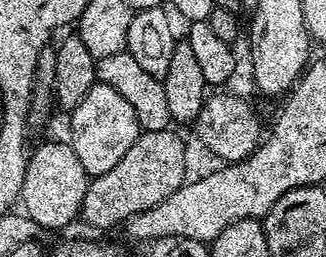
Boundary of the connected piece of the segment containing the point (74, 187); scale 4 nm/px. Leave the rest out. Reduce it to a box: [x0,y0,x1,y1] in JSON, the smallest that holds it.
[21,143,88,230]

